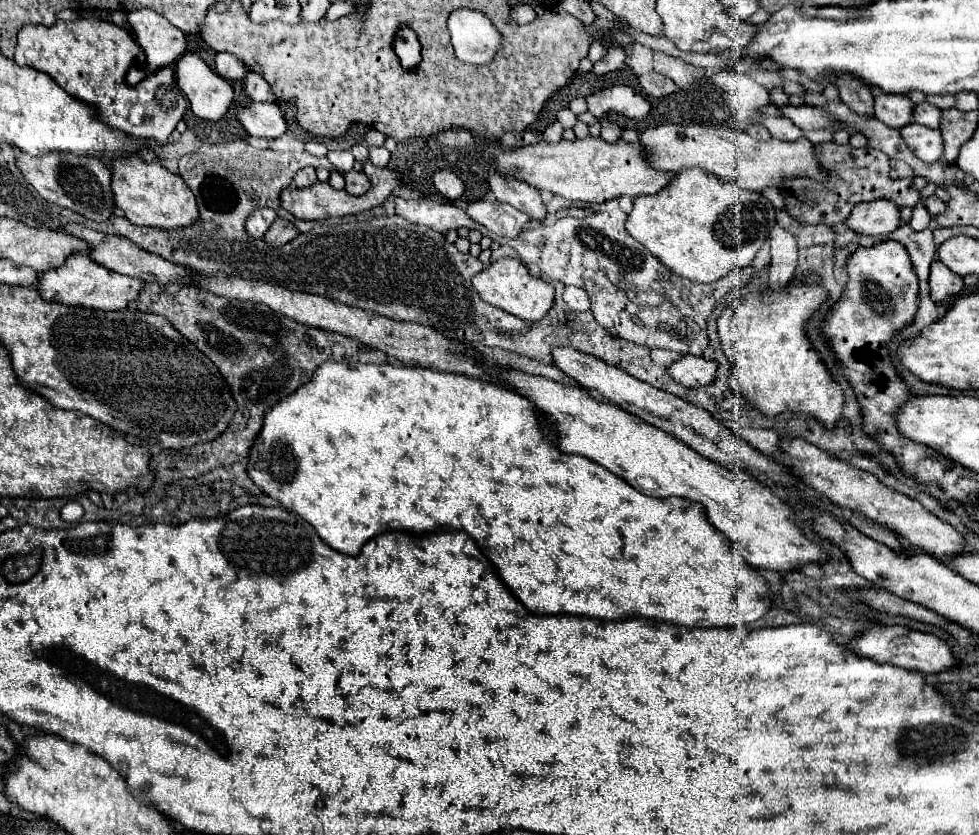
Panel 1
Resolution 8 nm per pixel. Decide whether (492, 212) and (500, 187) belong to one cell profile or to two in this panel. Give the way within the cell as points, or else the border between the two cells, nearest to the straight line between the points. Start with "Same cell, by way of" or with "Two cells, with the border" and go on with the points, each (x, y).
Two cells, with the border (493, 200), (508, 203), (515, 207), (515, 209), (524, 211), (527, 215), (530, 215), (533, 222)

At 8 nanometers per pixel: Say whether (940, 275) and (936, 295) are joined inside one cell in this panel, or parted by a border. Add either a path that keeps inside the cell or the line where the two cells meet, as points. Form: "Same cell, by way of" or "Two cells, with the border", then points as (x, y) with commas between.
Same cell, by way of (942, 286)

